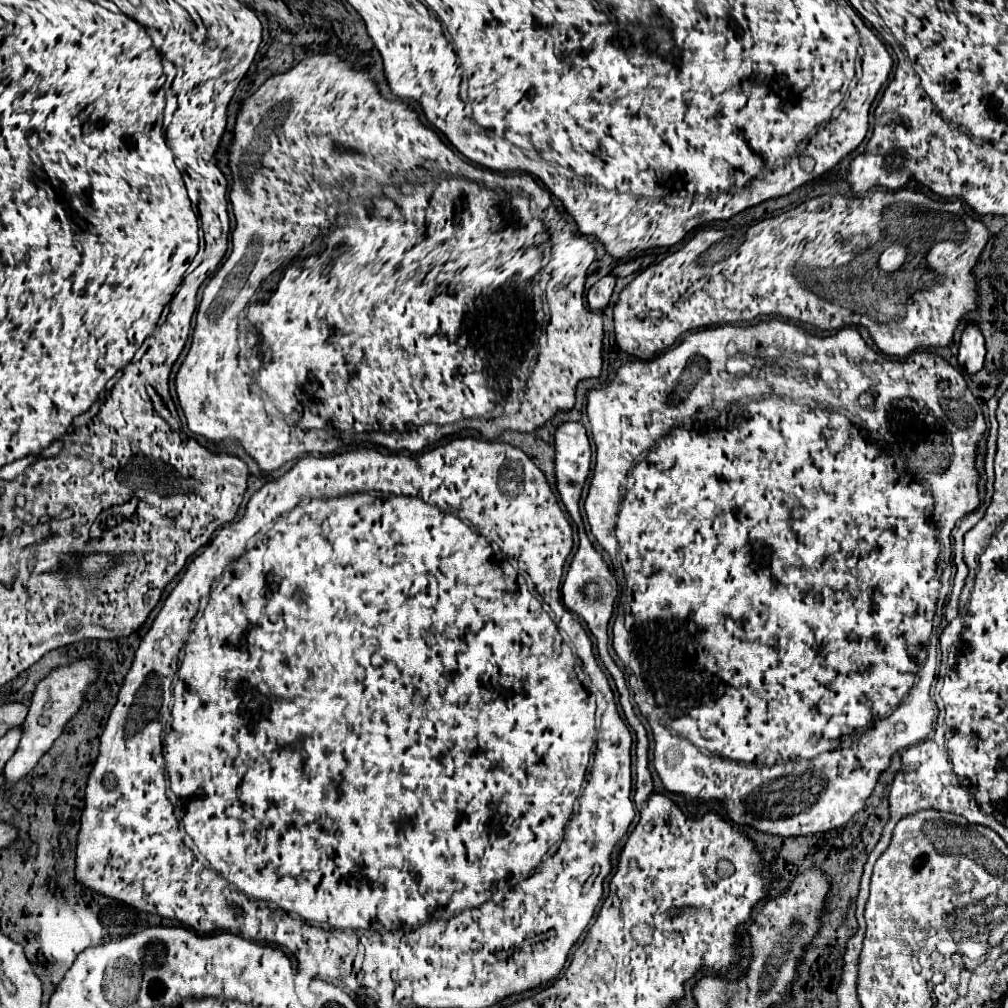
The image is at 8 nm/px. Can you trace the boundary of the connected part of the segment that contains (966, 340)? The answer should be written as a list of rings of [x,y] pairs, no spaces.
[[[966,327],[966,331],[962,333],[962,341],[960,341],[960,353],[958,353],[958,363],[960,367],[968,373],[974,375],[982,369],[984,365],[984,337],[978,331],[978,327]]]

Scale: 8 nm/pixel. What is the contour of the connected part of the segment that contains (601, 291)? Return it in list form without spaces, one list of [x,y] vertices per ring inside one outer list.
[[[606,275],[602,277],[598,283],[594,283],[588,291],[588,305],[592,311],[600,311],[608,305],[610,301],[610,295],[614,291],[614,285],[616,285],[616,277],[614,275]]]

